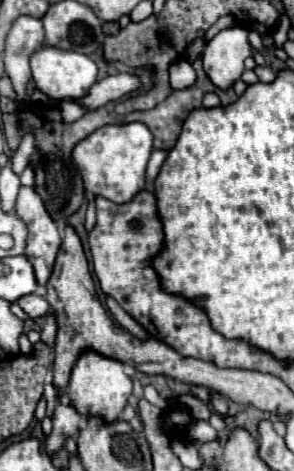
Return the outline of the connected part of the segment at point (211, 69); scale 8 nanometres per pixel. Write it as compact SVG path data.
M226 28L218 32L202 54L202 66L210 82L222 90L234 86L244 72L244 60L250 56L248 32L242 28Z

